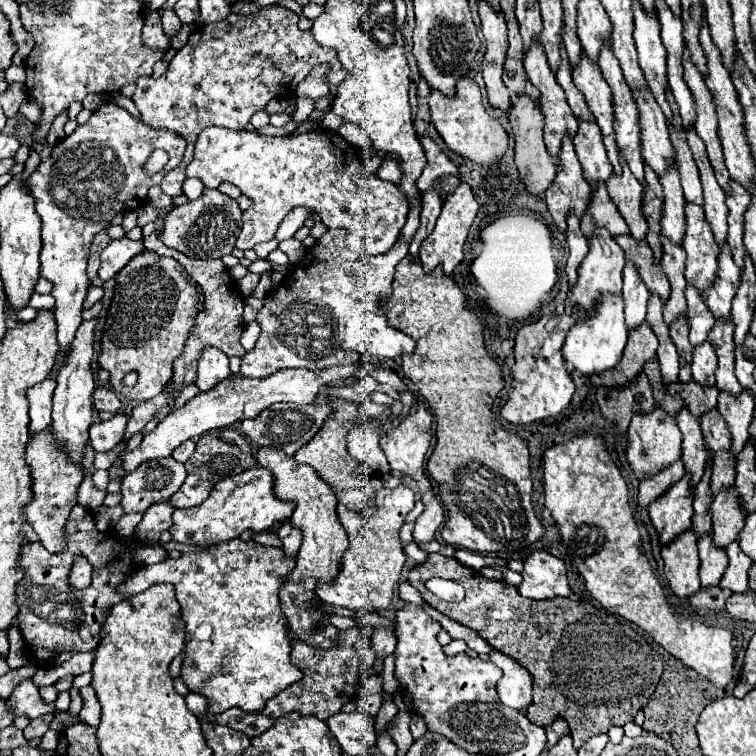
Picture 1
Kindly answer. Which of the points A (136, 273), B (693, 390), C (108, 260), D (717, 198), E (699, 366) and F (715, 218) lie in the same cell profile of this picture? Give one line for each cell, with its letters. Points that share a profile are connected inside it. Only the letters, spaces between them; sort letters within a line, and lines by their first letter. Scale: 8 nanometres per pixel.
A
B
C
D F
E

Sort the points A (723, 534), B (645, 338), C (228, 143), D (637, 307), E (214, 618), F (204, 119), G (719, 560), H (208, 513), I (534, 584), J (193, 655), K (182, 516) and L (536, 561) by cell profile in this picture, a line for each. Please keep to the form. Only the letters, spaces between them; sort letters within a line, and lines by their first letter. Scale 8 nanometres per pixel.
A
B
C
D
E J
F
G
H K
I L

